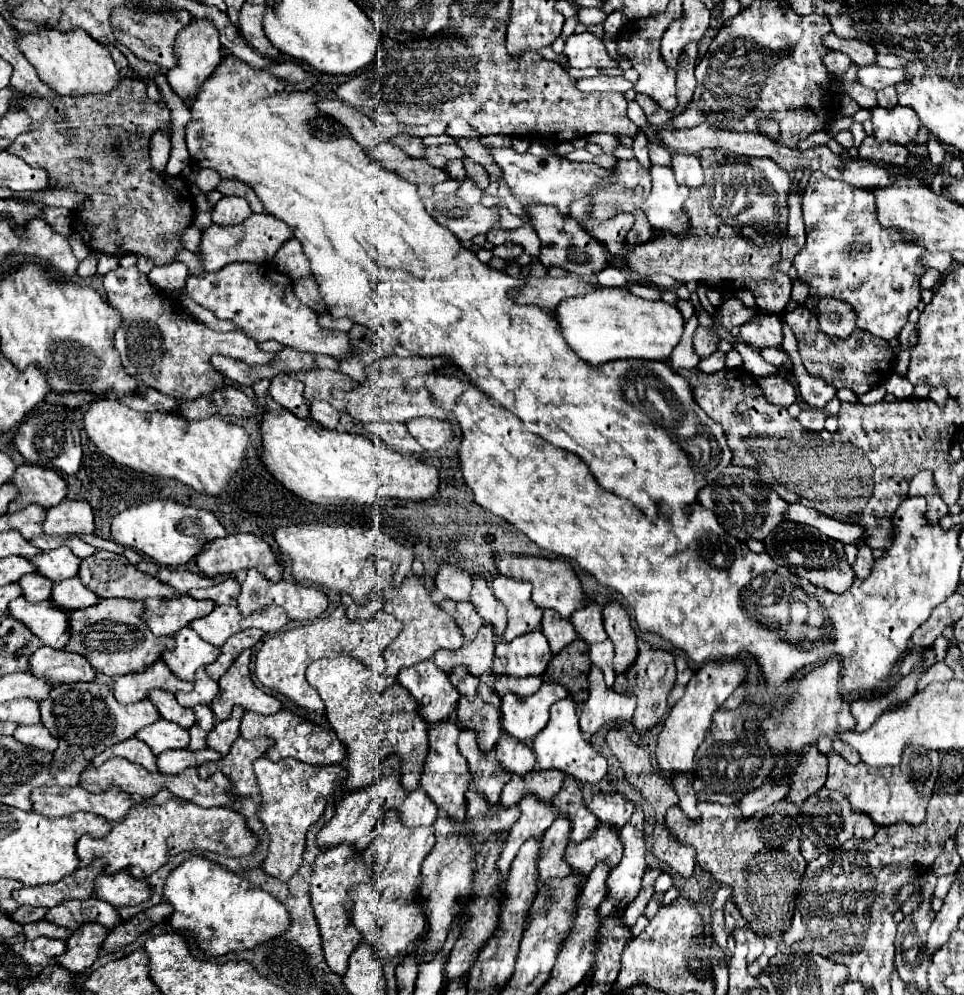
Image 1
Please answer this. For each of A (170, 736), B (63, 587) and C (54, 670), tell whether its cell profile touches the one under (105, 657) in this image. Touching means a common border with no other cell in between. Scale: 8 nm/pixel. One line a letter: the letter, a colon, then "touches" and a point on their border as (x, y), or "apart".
A: apart
B: touches (84, 608)
C: touches (82, 656)

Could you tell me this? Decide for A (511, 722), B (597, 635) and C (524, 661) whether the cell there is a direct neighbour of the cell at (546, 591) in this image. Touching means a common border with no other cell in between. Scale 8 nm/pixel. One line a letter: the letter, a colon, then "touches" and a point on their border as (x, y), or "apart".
A: apart
B: touches (578, 610)
C: apart

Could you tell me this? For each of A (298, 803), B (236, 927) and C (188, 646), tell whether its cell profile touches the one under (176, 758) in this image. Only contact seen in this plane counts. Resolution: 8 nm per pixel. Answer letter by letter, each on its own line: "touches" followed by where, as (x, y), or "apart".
A: apart
B: apart
C: apart

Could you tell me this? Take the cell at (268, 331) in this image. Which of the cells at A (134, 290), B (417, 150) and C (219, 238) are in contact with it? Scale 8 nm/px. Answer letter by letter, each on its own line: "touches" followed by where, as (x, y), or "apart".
A: touches (250, 337)
B: apart
C: touches (235, 262)

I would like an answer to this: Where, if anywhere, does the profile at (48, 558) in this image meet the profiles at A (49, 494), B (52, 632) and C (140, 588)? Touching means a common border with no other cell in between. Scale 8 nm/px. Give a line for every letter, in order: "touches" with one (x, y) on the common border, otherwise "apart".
A: apart
B: apart
C: touches (78, 567)

